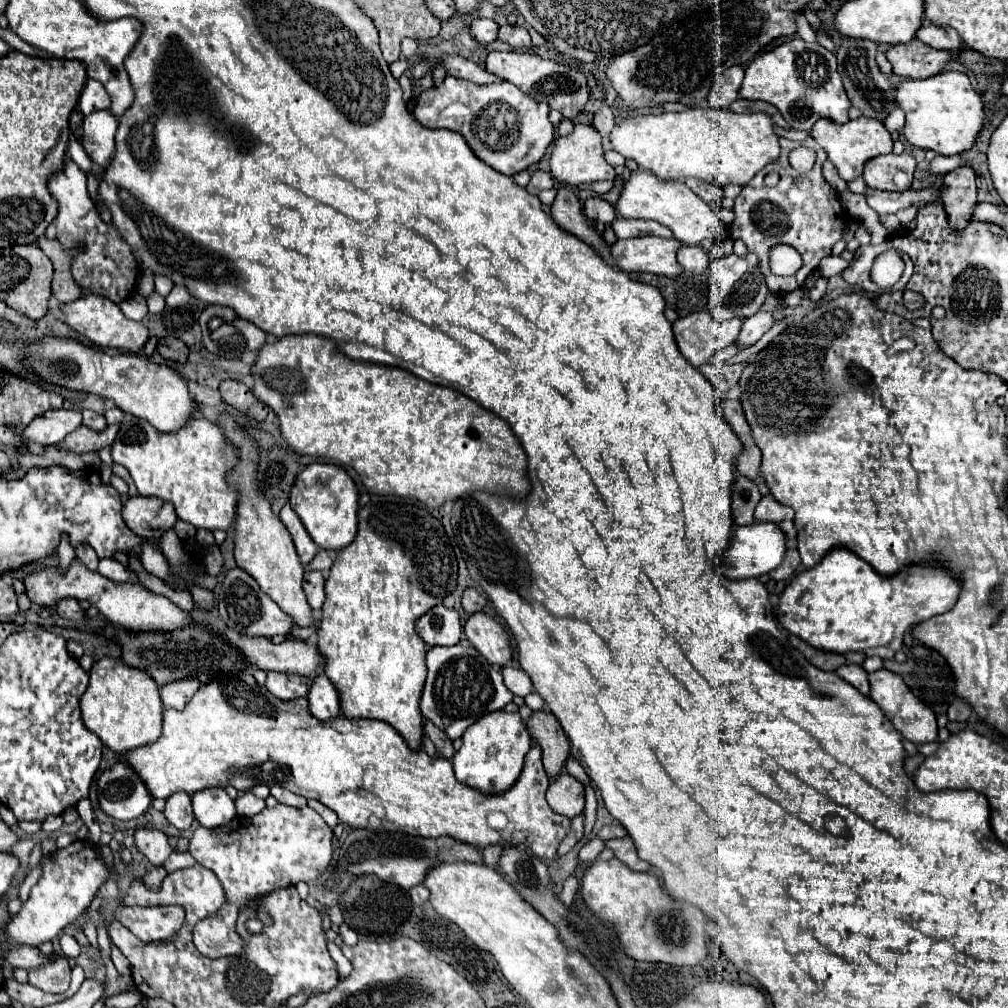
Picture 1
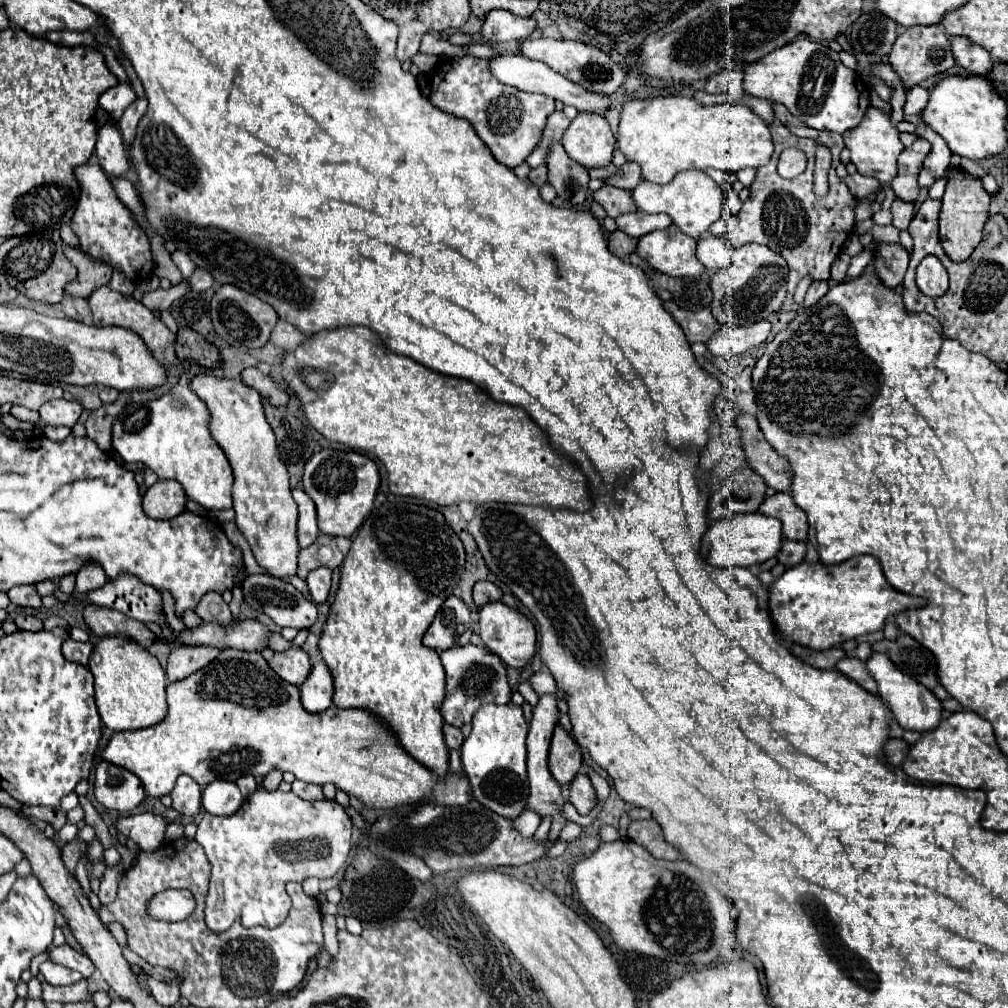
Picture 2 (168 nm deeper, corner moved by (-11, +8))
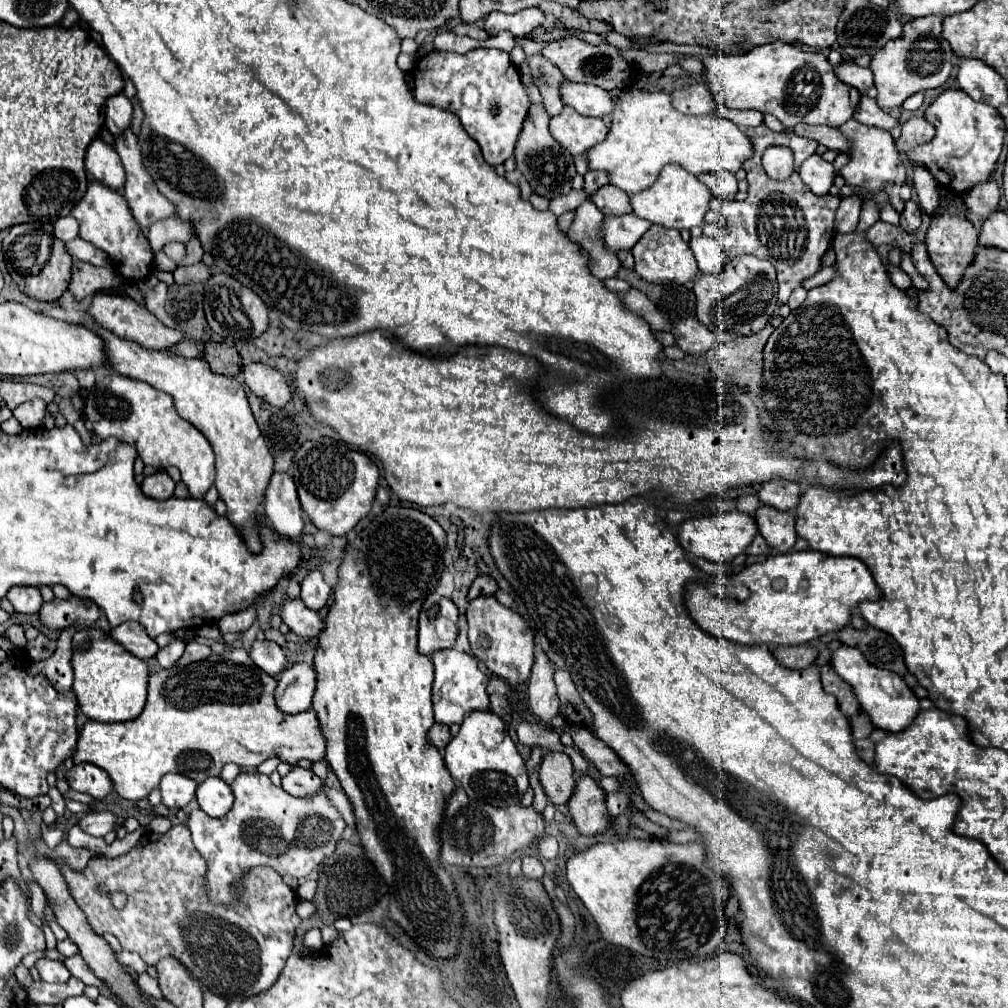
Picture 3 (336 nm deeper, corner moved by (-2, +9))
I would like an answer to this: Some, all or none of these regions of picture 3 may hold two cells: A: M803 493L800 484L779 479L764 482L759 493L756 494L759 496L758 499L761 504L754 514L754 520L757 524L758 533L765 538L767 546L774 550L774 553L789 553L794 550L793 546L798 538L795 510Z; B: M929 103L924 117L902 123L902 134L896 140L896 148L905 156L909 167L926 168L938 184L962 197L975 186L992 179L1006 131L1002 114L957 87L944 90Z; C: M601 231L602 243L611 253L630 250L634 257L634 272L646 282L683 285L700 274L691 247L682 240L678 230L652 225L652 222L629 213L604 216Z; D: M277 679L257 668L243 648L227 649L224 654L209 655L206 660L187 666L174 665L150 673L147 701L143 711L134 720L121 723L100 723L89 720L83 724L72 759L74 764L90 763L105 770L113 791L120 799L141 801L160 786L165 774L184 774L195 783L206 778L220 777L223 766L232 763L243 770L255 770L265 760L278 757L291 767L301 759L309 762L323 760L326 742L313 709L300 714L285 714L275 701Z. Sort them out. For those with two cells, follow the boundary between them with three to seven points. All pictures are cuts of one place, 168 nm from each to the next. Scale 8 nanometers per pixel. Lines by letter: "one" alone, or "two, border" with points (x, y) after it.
A: two, border (761, 504), (770, 505), (779, 510), (794, 512)
B: two, border (923, 117), (935, 129), (934, 136), (929, 141), (912, 147), (905, 156)
C: two, border (651, 224), (640, 238), (630, 251)
D: one

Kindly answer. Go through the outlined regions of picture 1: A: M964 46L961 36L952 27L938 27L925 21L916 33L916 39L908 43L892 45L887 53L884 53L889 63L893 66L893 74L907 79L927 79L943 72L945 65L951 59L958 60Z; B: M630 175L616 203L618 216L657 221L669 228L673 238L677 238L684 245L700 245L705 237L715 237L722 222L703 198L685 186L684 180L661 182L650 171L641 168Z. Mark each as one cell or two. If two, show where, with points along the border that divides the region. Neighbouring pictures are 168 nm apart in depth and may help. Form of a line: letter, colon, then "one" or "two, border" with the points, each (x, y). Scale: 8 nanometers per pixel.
A: two, border (916, 38), (937, 49), (946, 50), (952, 58)
B: one

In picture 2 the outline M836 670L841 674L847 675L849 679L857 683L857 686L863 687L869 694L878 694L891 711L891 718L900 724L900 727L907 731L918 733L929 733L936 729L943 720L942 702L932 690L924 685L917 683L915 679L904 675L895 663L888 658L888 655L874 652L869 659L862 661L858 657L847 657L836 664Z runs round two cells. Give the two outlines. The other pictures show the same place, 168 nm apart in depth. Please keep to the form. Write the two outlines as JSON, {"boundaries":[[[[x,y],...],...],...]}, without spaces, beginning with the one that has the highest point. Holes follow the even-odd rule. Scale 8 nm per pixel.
{"boundaries":[[[[874,652],[869,659],[865,661],[865,668],[876,680],[878,695],[883,699],[891,711],[891,718],[900,724],[900,727],[907,731],[918,733],[929,733],[936,729],[943,720],[942,702],[932,690],[927,689],[924,685],[917,683],[915,679],[904,675],[895,663],[888,658],[888,655]]],[[[847,657],[836,664],[836,670],[841,674],[847,675],[849,679],[857,683],[857,686],[863,687],[869,694],[878,694],[876,680],[869,674],[868,668],[865,668],[865,661],[858,657]]]]}

